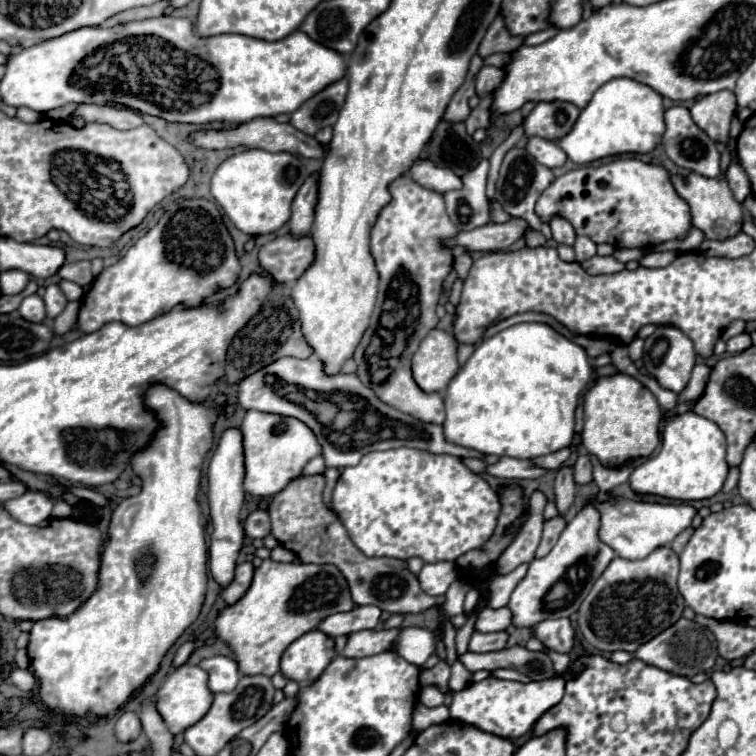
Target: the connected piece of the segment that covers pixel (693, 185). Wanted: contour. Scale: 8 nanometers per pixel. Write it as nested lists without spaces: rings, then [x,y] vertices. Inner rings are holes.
[[[730,139],[725,149],[721,153],[721,164],[723,164],[722,175],[718,178],[708,179],[708,177],[702,177],[702,175],[672,175],[672,185],[674,189],[678,191],[678,195],[682,199],[688,201],[690,209],[692,209],[692,225],[698,227],[700,231],[704,231],[704,235],[708,239],[716,239],[716,241],[722,241],[722,239],[728,239],[728,237],[734,237],[740,227],[742,227],[742,219],[744,219],[744,211],[742,211],[742,205],[734,199],[730,187],[728,187],[728,181],[726,181],[726,170],[731,161],[731,152],[736,150],[736,140]]]

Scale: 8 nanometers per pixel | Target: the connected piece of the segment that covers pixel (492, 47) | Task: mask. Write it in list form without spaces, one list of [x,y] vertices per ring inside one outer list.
[[[498,15],[494,19],[494,23],[488,27],[480,47],[478,47],[478,55],[482,59],[486,59],[492,53],[502,53],[502,51],[514,51],[522,45],[524,37],[512,37],[504,25],[504,19]]]

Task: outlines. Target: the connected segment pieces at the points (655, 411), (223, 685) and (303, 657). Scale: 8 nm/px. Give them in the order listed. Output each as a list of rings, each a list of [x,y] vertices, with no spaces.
[[[618,371],[618,377],[598,377],[584,395],[582,447],[600,459],[604,467],[622,465],[628,459],[646,459],[660,443],[658,423],[662,409],[656,397],[638,379]]]
[[[216,655],[212,659],[200,661],[200,667],[210,675],[208,685],[210,685],[212,693],[232,691],[238,685],[240,669],[238,669],[238,663],[234,659],[230,659],[230,657]]]
[[[314,629],[296,639],[280,659],[280,673],[296,683],[314,681],[334,659],[334,639]]]

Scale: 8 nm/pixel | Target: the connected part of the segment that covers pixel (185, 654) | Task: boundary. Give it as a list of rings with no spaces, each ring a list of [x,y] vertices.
[[[186,641],[186,643],[176,651],[176,657],[172,659],[172,669],[176,669],[176,667],[184,665],[184,663],[188,661],[188,657],[190,657],[192,649],[194,649],[194,643],[192,643],[192,641]]]

